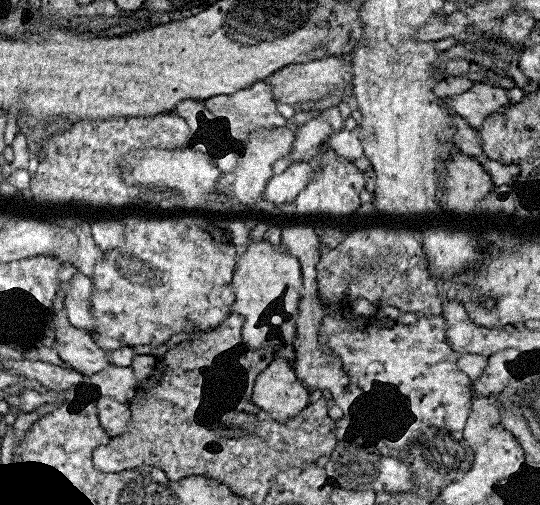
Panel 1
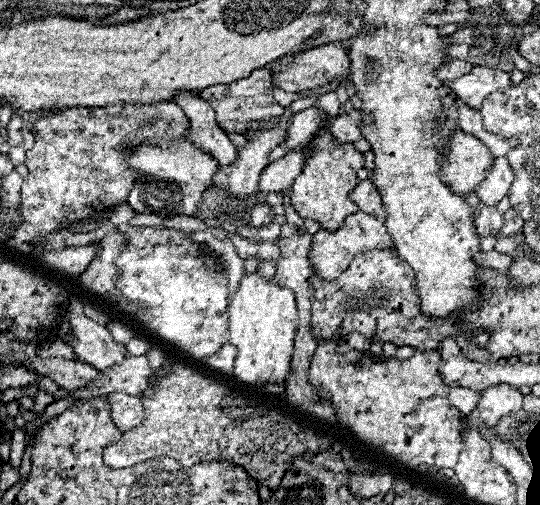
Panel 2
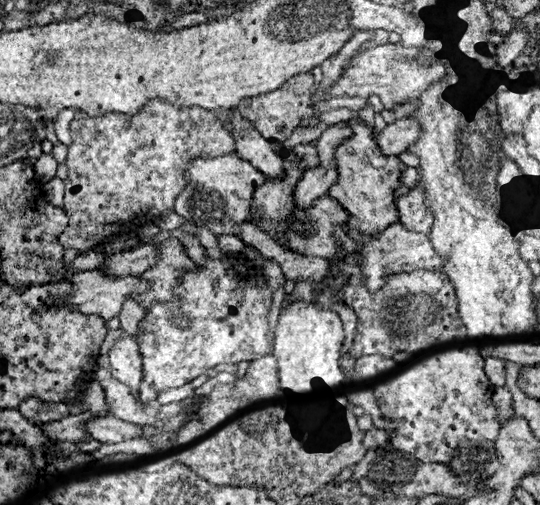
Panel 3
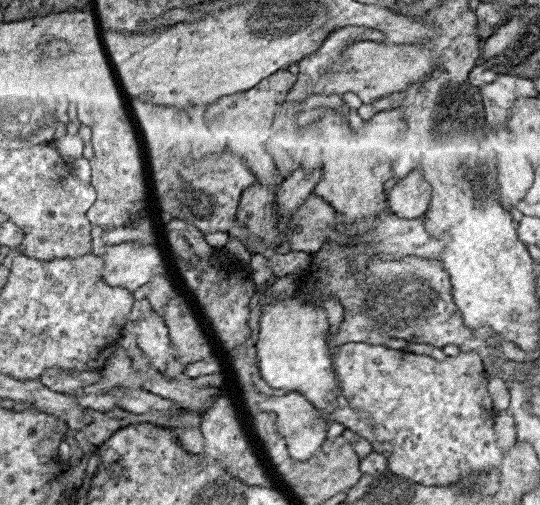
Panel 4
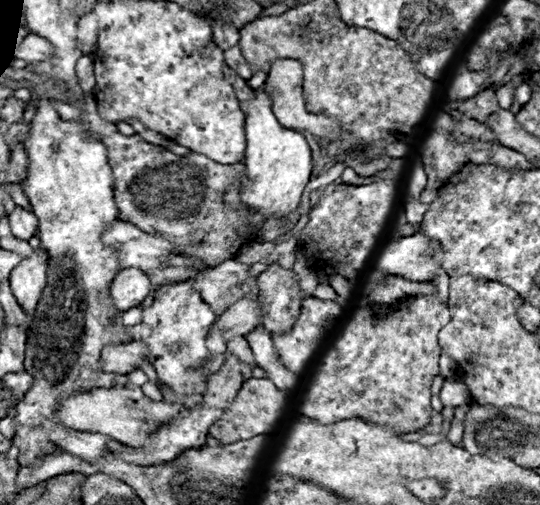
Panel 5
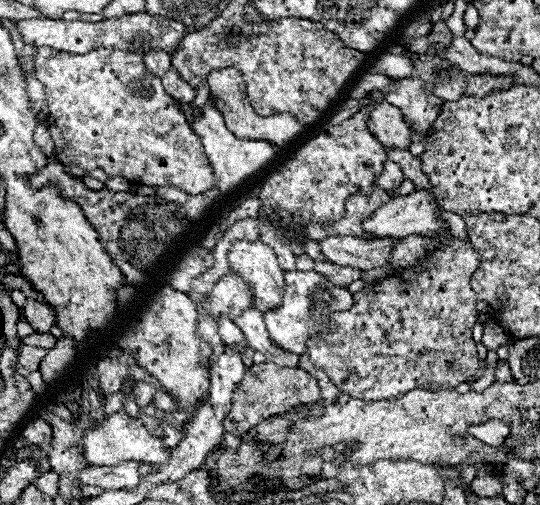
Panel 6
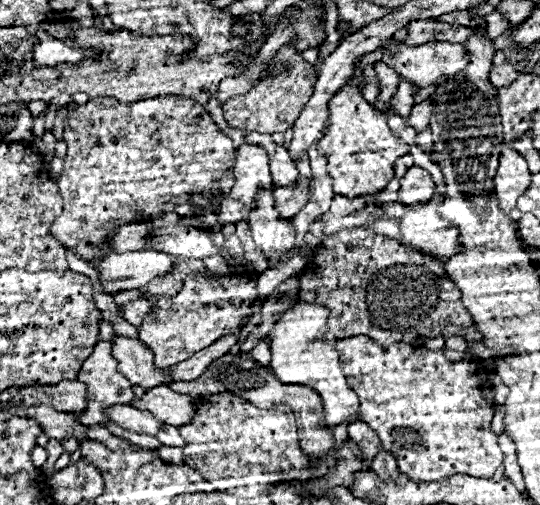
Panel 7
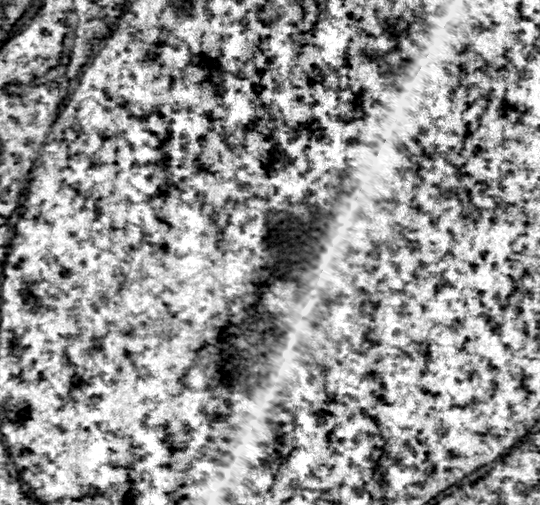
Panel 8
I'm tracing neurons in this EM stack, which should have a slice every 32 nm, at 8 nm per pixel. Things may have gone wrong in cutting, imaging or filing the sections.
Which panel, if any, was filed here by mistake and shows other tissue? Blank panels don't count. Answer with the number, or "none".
8

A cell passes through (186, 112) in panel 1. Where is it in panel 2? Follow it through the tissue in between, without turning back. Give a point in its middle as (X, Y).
(204, 129)

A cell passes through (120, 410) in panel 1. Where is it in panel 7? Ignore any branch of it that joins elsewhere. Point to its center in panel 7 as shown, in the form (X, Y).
(173, 456)

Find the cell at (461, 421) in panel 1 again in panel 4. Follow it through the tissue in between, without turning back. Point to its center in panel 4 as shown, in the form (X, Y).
(434, 420)

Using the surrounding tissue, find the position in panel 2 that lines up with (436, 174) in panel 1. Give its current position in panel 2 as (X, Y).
(434, 149)

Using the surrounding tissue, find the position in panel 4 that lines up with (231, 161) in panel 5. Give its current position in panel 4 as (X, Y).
(344, 346)

